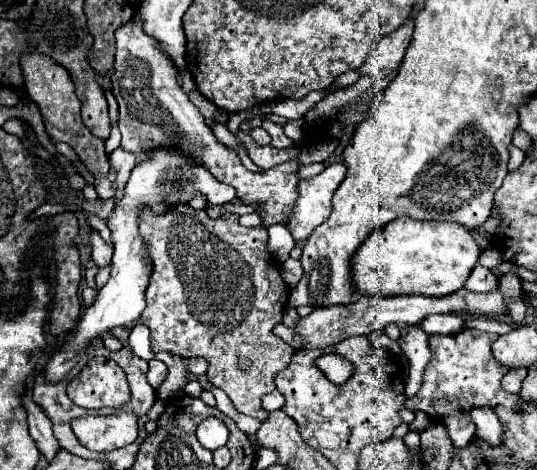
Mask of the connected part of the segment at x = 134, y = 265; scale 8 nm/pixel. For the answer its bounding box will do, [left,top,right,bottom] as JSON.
[43,149,235,383]

